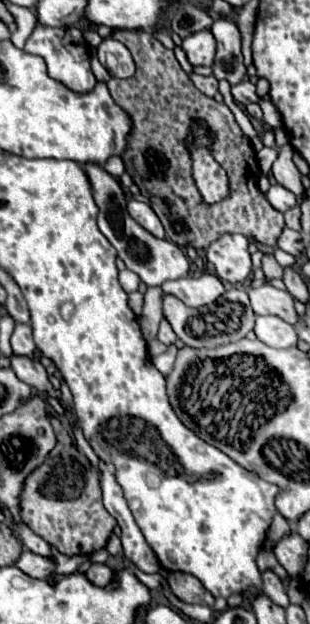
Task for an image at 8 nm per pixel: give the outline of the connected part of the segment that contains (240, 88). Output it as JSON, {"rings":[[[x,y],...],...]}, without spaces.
{"rings":[[[243,80],[243,82],[235,84],[235,86],[231,88],[231,92],[233,92],[235,102],[241,104],[241,106],[245,106],[245,104],[249,104],[249,102],[259,102],[259,98],[257,98],[257,94],[255,94],[255,84],[251,84],[249,80]]]}

